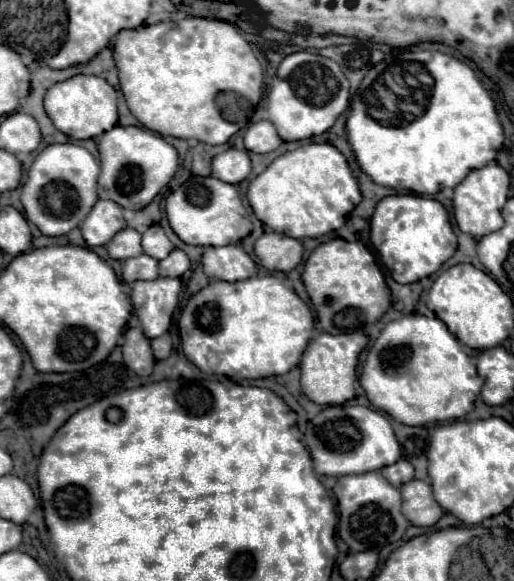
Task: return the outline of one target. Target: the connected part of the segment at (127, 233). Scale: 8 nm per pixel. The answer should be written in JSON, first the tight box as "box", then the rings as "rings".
{"box":[108,228,142,260],"rings":[[[124,228],[122,232],[118,232],[114,236],[114,240],[110,240],[108,254],[114,260],[126,260],[126,258],[132,258],[132,256],[140,256],[142,254],[140,234],[132,228]]]}

